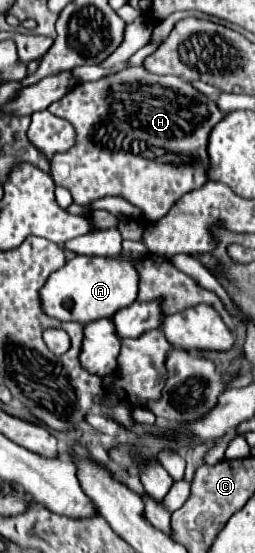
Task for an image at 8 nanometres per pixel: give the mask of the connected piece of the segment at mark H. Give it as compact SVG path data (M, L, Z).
M143 65L125 67L97 81L77 83L69 95L63 95L63 99L51 103L49 111L71 121L77 129L77 145L71 151L59 153L51 159L51 177L55 185L69 189L73 203L77 205L91 205L99 197L123 193L127 201L143 211L143 219L149 223L159 221L185 193L201 189L207 183L207 135L225 115L213 99L199 93L189 81L175 75L149 73Z

